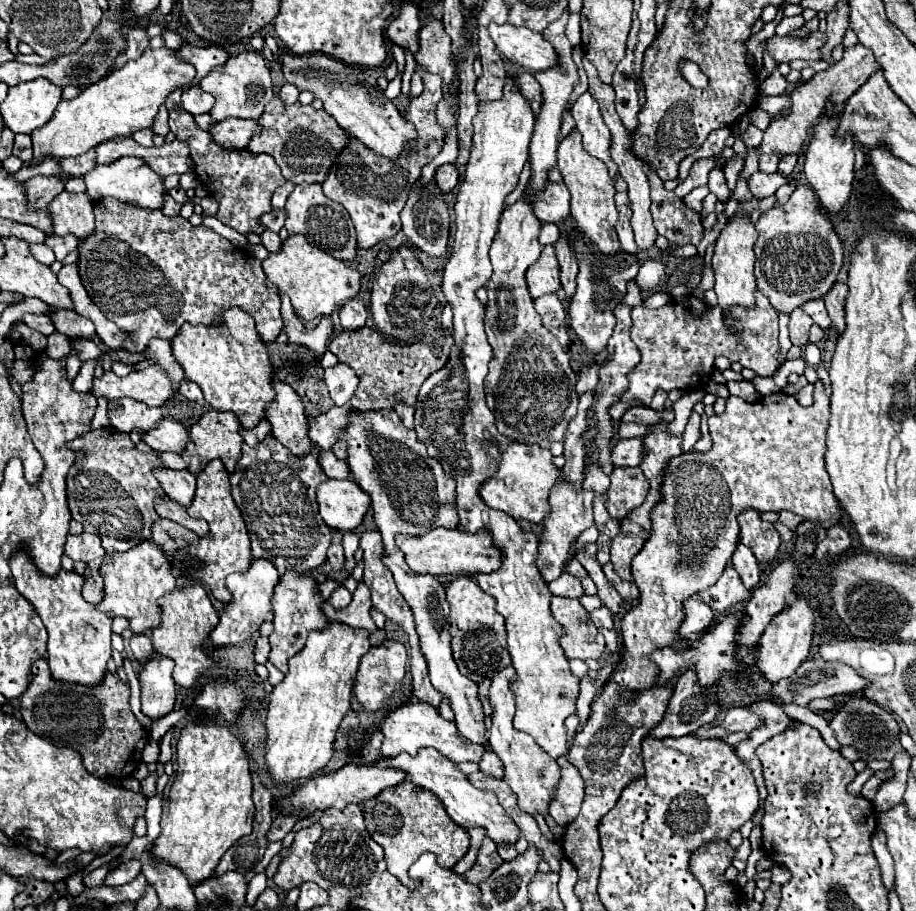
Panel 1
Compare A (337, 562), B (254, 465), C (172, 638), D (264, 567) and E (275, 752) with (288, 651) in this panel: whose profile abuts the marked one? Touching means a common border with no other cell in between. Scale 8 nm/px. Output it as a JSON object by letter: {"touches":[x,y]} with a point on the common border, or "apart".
{"A":"apart","B":{"touches":[295,573]},"C":"apart","D":{"touches":[272,597]},"E":{"touches":[304,645]}}

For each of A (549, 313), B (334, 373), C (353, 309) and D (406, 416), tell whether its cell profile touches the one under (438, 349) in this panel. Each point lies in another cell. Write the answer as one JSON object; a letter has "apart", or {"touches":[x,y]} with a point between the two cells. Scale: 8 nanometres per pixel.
{"A":"apart","B":{"touches":[355,375]},"C":{"touches":[355,330]},"D":{"touches":[402,402]}}

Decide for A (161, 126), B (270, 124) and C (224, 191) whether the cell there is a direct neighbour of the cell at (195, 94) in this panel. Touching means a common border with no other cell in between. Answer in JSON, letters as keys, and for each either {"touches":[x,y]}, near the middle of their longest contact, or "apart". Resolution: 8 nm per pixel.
{"A":"apart","B":"apart","C":{"touches":[183,106]}}

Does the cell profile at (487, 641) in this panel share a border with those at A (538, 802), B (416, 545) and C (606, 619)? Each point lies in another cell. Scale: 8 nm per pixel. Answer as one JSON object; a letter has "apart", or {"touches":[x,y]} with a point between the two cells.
{"A":{"touches":[501,670]},"B":{"touches":[464,575]},"C":"apart"}

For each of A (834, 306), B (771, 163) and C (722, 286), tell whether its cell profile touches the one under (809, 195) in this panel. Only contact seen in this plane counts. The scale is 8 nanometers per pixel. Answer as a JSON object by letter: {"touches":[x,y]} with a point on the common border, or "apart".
{"A":{"touches":[830,288]},"B":"apart","C":{"touches":[755,257]}}

